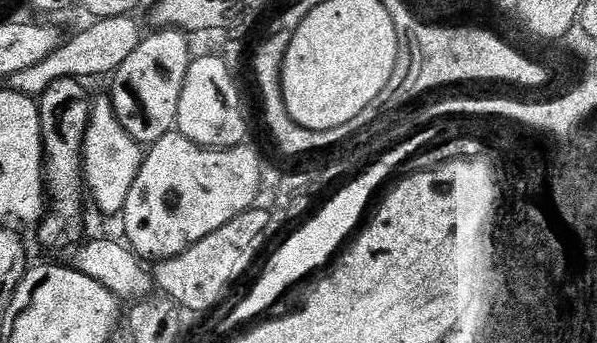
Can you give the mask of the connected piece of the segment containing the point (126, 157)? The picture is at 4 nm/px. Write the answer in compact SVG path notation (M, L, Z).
M104 95L99 101L95 100L90 110L90 122L87 123L84 178L89 196L94 196L94 205L104 216L117 218L121 214L128 191L132 191L132 183L136 183L143 156L143 146L134 141L114 114L111 98Z

